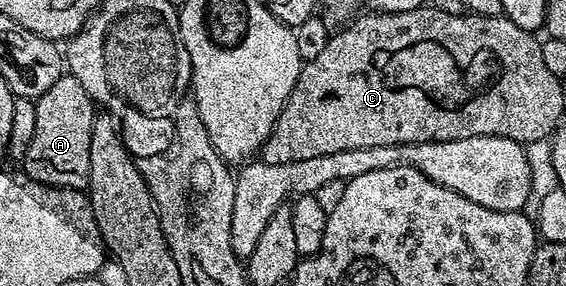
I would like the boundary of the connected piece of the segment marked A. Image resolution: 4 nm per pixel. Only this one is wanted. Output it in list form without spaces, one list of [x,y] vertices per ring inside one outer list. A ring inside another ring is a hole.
[[[62,75],[42,96],[35,98],[38,120],[34,122],[34,139],[22,158],[23,172],[38,183],[55,185],[58,189],[88,188],[90,171],[90,135],[98,109],[86,95],[86,87],[70,75]]]

